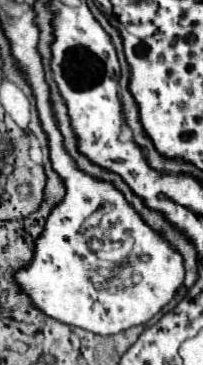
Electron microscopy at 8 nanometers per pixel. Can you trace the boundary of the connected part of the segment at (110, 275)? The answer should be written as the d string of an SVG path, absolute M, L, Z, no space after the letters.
M90 175L90 213L96 213L104 203L112 203L114 207L96 225L88 225L90 217L74 217L74 213L50 213L46 229L36 241L34 259L26 269L16 273L16 281L32 297L32 303L46 315L98 335L114 335L150 321L166 303L172 301L174 293L184 281L184 259L158 231L144 223L140 213L134 211L134 207L110 181L94 179Z

